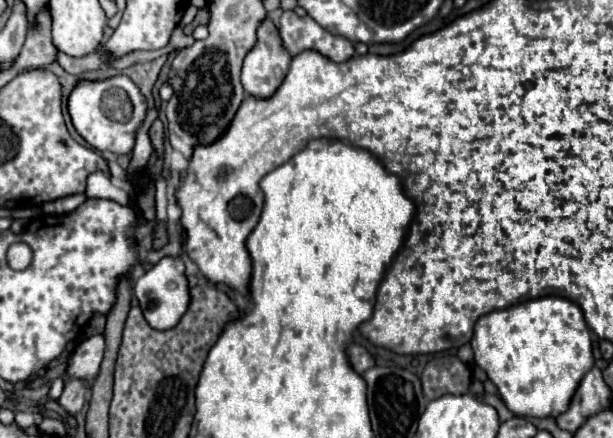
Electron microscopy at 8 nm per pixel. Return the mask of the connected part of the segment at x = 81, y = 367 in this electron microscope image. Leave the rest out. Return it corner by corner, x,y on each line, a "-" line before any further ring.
104,336
86,338
72,354
66,376
68,378
86,378
92,382
96,372
100,370
100,362
104,356

